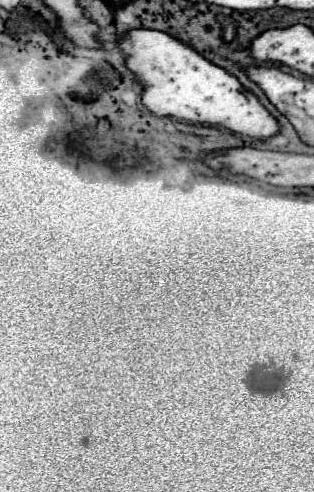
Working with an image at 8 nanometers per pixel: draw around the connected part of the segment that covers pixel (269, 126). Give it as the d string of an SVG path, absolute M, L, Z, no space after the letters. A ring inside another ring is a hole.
M135 29L121 43L127 53L129 71L145 85L143 105L157 117L173 117L201 125L223 125L233 133L267 139L279 131L279 123L259 103L259 99L241 87L241 83L225 69L209 63L197 51L167 33L151 29Z

